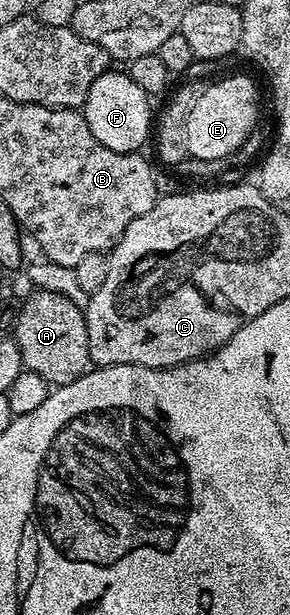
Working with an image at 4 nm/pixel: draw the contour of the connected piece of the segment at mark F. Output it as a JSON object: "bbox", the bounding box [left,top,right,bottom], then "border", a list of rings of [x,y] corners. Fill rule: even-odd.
{"bbox":[82,69,154,153],"border":[[[109,69],[90,85],[90,93],[86,93],[86,101],[82,114],[86,125],[90,125],[90,133],[106,145],[106,149],[114,149],[118,153],[127,151],[136,153],[141,150],[144,142],[149,142],[150,132],[154,127],[154,107],[150,104],[150,97],[134,85],[134,81],[123,70]]]}

